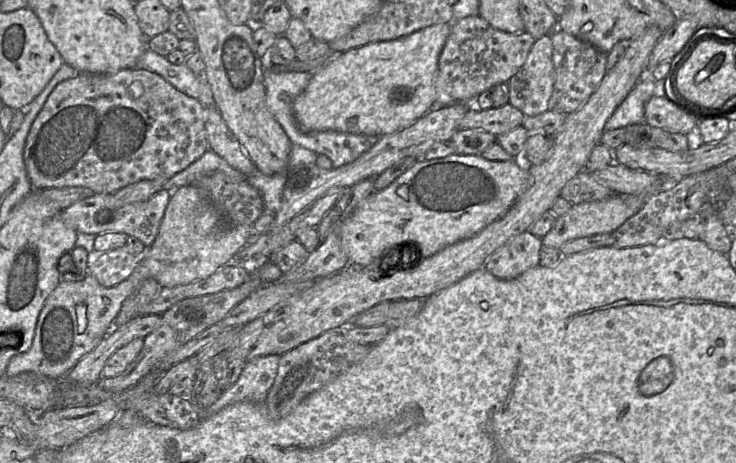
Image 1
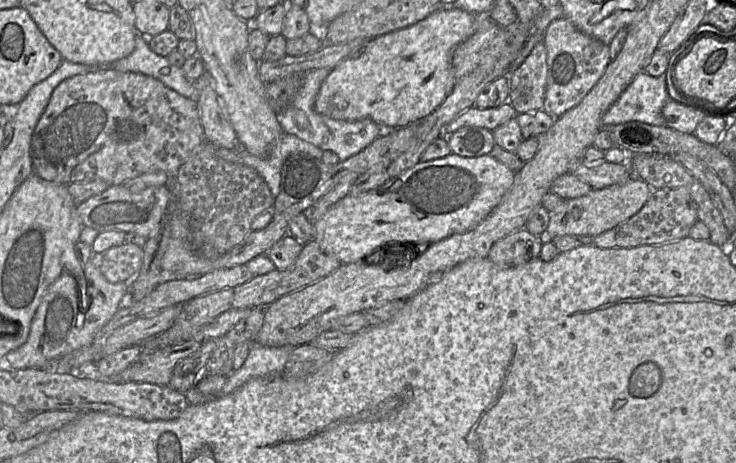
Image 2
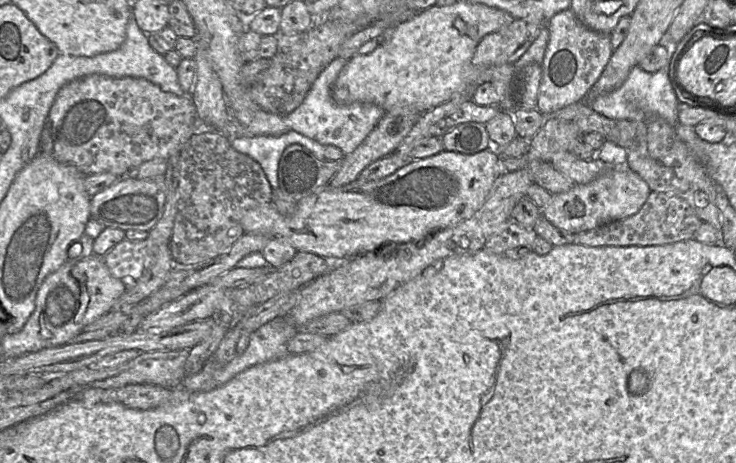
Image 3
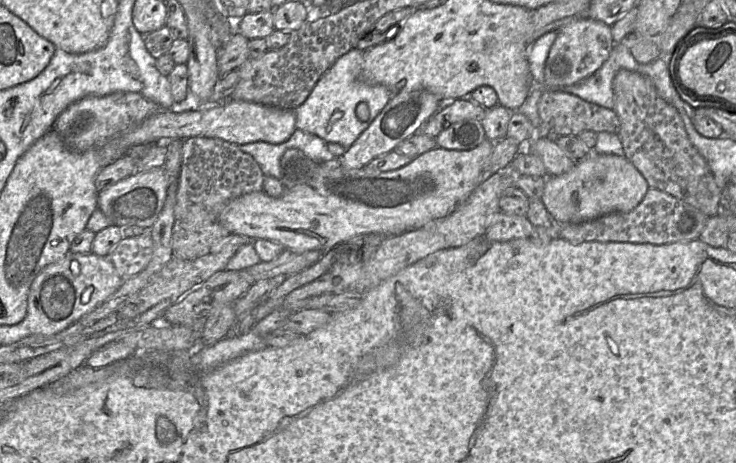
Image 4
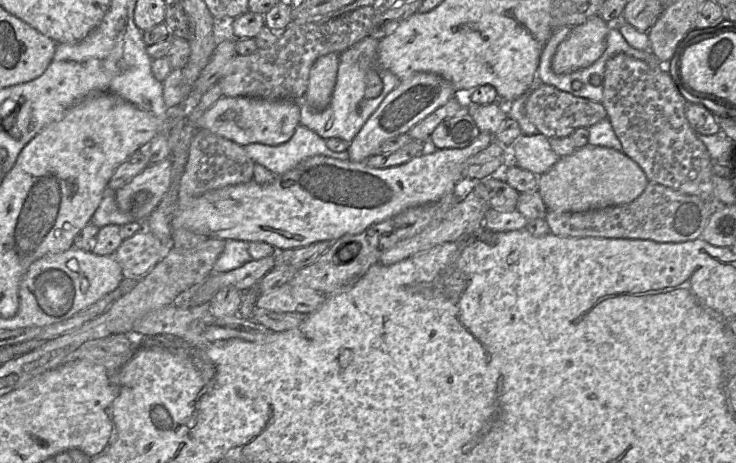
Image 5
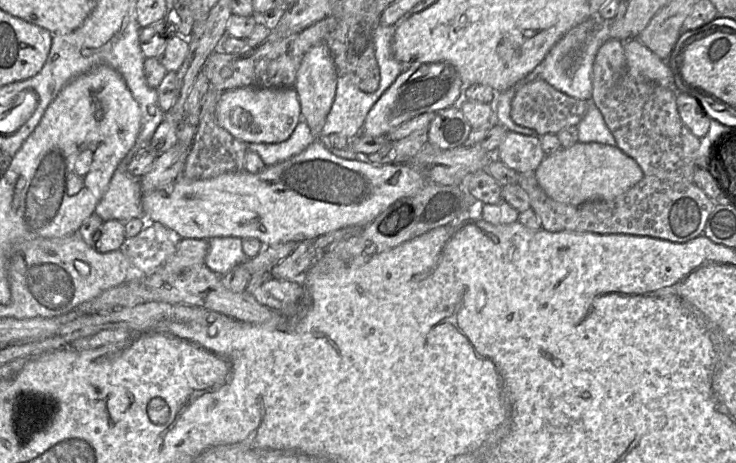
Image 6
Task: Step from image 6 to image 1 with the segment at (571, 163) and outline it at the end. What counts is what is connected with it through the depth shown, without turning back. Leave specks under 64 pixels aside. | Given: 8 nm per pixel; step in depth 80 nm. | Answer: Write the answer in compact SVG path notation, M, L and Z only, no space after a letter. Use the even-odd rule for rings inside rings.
M615 194L609 198L574 204L564 215L556 218L552 229L542 239L544 247L559 249L564 243L596 234L612 233L634 216L644 205L647 197L641 195Z

